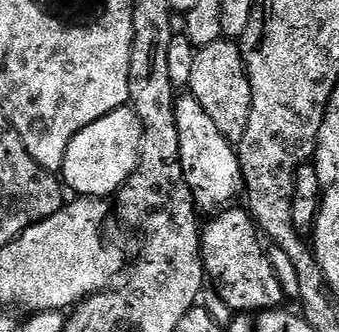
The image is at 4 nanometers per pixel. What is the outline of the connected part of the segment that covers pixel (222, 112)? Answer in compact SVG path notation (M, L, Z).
M222 39L211 43L211 47L196 50L195 56L197 58L189 69L188 92L199 99L199 107L211 115L228 141L241 141L247 132L247 119L251 119L251 83L240 44L233 39Z

